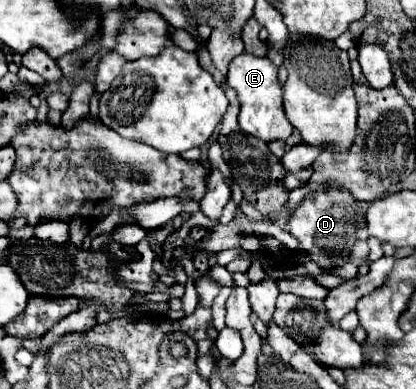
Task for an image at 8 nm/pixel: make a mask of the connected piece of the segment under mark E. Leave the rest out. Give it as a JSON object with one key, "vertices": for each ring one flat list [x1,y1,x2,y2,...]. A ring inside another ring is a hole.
{"vertices":[[251,53,237,55,229,65,227,85,233,87,239,95,239,127,243,133,255,135,267,143,287,139,293,133,293,127,283,113,283,87,277,81,277,67,267,57,255,57]]}

